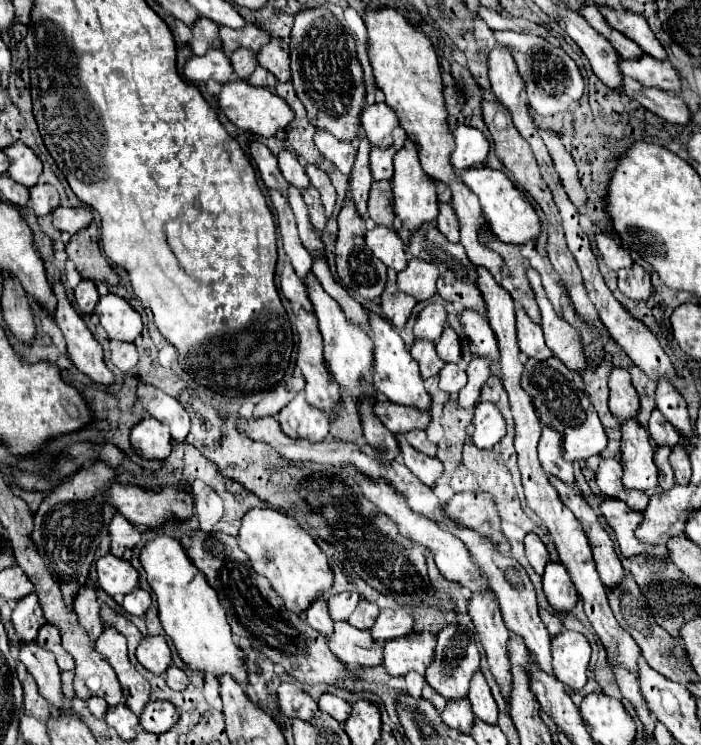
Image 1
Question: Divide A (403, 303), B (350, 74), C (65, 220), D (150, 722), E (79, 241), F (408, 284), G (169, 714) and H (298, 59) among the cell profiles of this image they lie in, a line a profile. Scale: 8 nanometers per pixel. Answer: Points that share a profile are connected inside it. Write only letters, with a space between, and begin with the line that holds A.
A
B H
C
D G
E
F

